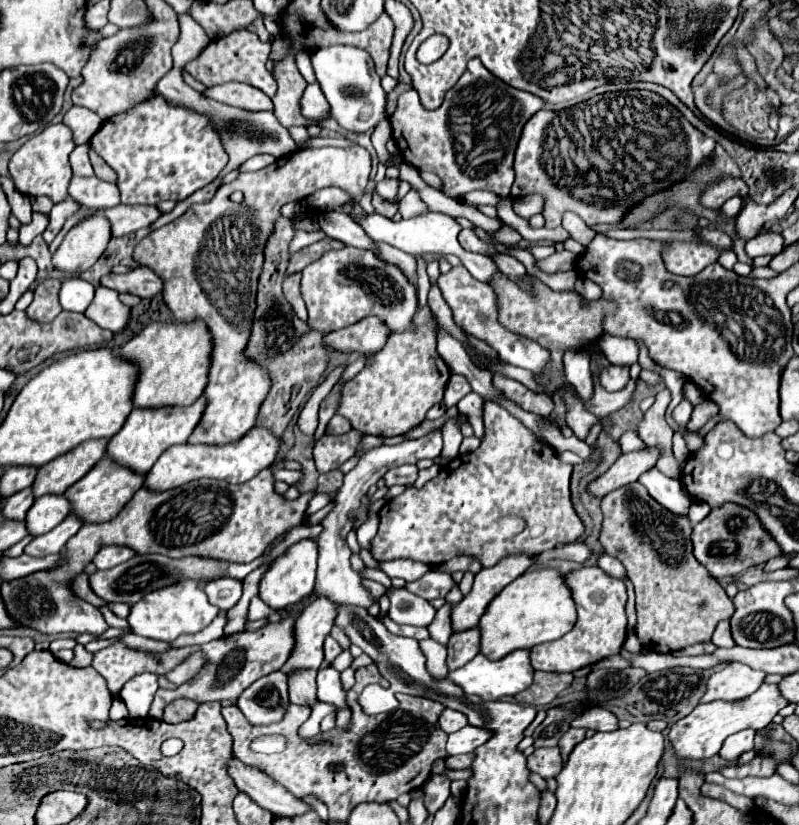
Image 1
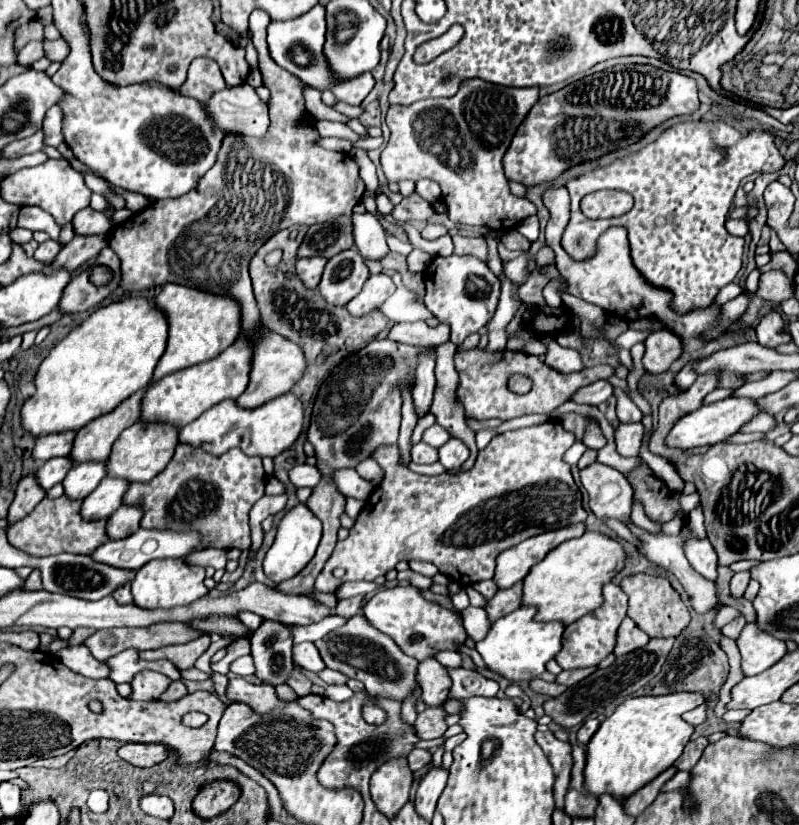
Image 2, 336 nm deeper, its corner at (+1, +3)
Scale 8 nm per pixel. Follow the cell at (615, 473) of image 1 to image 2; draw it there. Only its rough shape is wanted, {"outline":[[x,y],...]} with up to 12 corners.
{"outline":[[725,398],[683,416],[669,448],[717,444],[757,416],[755,400]]}

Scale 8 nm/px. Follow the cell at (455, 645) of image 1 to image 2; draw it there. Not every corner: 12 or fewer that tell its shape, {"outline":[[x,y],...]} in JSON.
{"outline":[[521,588],[497,590],[485,606],[489,622],[495,622],[521,604]]}

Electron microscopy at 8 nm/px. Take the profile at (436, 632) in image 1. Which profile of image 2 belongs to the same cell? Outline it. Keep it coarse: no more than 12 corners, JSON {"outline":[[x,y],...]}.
{"outline":[[409,562],[411,570],[433,578],[439,570],[431,562]]}

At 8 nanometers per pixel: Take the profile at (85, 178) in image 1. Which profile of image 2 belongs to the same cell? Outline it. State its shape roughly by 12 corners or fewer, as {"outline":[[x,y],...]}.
{"outline":[[87,206],[73,216],[77,234],[107,234],[109,222]]}

